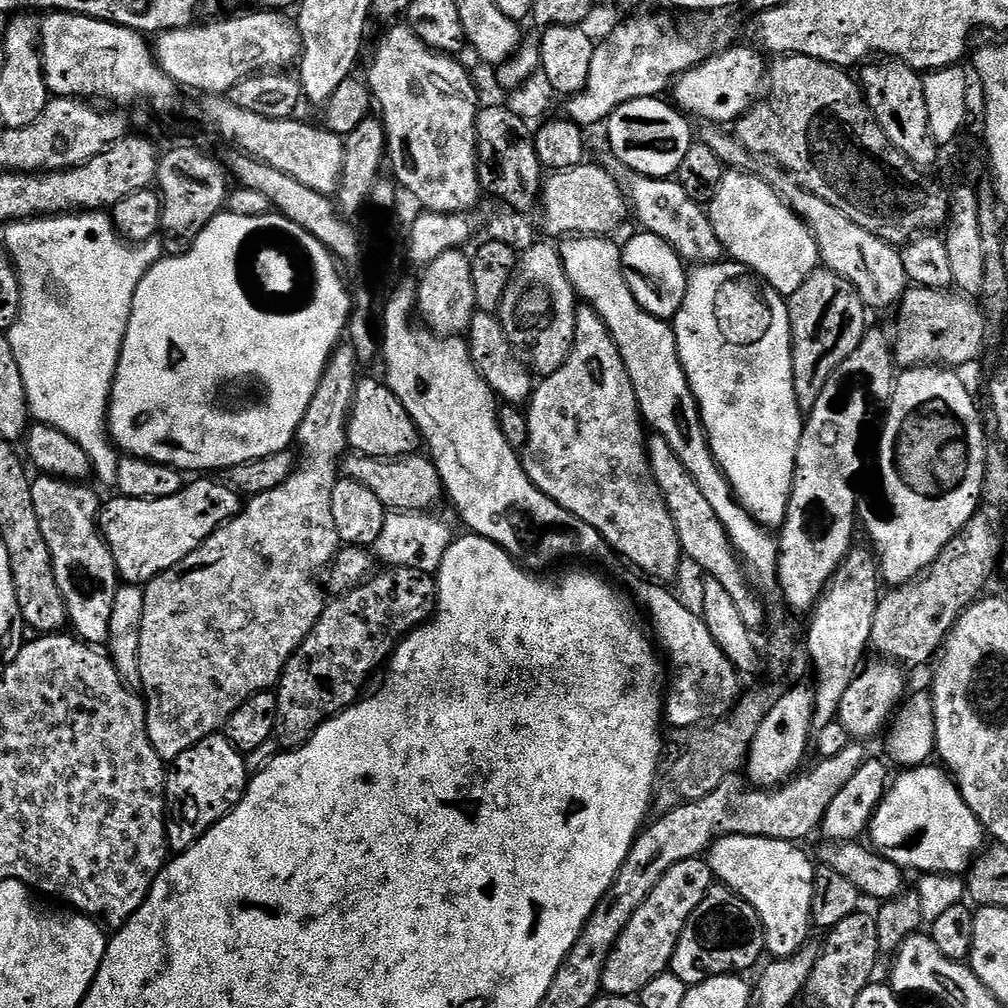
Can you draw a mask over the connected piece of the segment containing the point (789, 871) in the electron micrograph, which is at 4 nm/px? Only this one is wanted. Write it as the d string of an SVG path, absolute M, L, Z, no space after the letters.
M721 836L706 853L713 877L754 906L766 929L764 947L772 958L794 955L809 943L808 935L814 932L812 903L817 865L800 848L790 840Z

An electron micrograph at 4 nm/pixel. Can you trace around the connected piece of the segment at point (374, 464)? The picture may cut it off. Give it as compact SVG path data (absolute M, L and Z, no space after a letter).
M348 454L343 457L342 472L347 479L374 490L378 502L382 502L385 509L397 513L423 513L435 509L440 496L442 500L445 495L444 484L440 481L435 463L424 454L397 456L386 460L377 460L375 456Z

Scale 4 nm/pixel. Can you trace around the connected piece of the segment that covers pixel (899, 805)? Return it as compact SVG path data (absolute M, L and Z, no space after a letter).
M912 767L901 771L901 776L891 781L884 793L884 800L872 816L867 835L872 836L871 847L897 864L902 870L913 868L916 874L939 874L941 876L960 876L967 873L974 857L985 847L986 833L979 818L966 806L960 789L956 787L951 775L943 767Z

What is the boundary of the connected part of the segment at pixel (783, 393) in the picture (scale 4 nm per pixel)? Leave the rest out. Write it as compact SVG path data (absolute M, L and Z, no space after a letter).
M713 262L700 264L688 272L688 285L686 286L686 298L674 317L674 331L676 334L676 349L680 355L680 361L684 367L684 373L688 379L688 388L694 394L696 405L700 408L700 417L704 428L708 432L708 444L712 447L712 453L717 466L724 471L724 477L730 482L732 494L739 504L758 523L763 524L769 530L779 529L786 518L786 510L790 502L790 490L794 478L794 466L798 454L798 442L802 438L802 430L806 419L805 413L800 411L798 398L794 394L794 366L792 365L792 331L790 330L790 314L785 297L773 290L770 285L764 283L754 272L749 272L742 264L735 262Z

